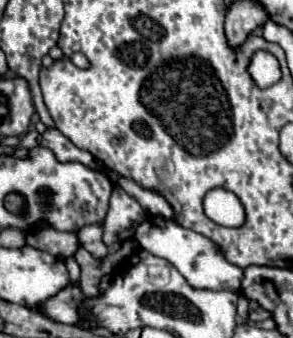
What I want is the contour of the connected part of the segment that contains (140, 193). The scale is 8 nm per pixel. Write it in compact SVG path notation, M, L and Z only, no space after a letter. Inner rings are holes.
M121 178L117 184L119 184L127 194L131 194L131 196L141 204L141 208L143 208L149 216L173 218L173 210L171 210L171 206L169 206L169 202L167 202L163 196L159 196L157 192L145 190L145 188L141 188L139 184L135 184L135 182L129 180L129 178Z

